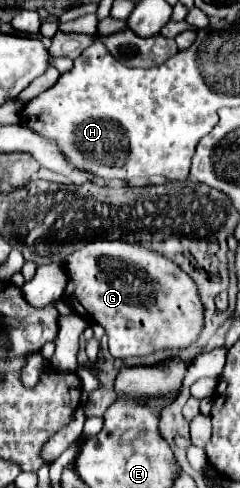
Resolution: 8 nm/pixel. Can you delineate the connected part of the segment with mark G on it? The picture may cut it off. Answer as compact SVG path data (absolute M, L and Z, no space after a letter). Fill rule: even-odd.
M95 240L81 250L65 258L65 272L69 284L65 288L63 300L83 318L89 318L101 324L109 336L109 352L115 358L129 356L149 356L159 350L183 350L195 344L203 330L203 312L205 306L199 298L197 284L193 278L187 278L173 260L147 250L141 244L127 240Z

